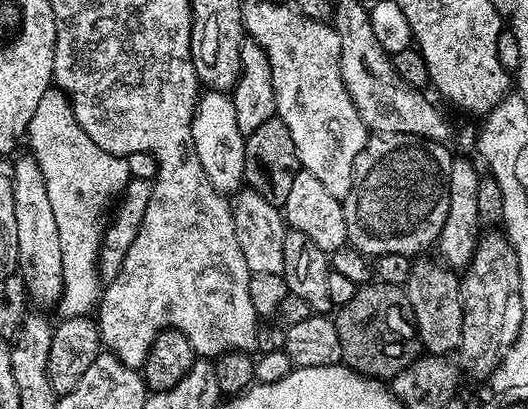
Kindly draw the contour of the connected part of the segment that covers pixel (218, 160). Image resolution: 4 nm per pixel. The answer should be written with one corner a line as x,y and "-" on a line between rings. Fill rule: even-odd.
206,90
199,97
192,120
192,140
196,156
200,156
200,164
204,167
204,176
208,176
212,188
227,196
241,191
244,186
246,135
240,132
240,124
236,124
234,99
229,93

